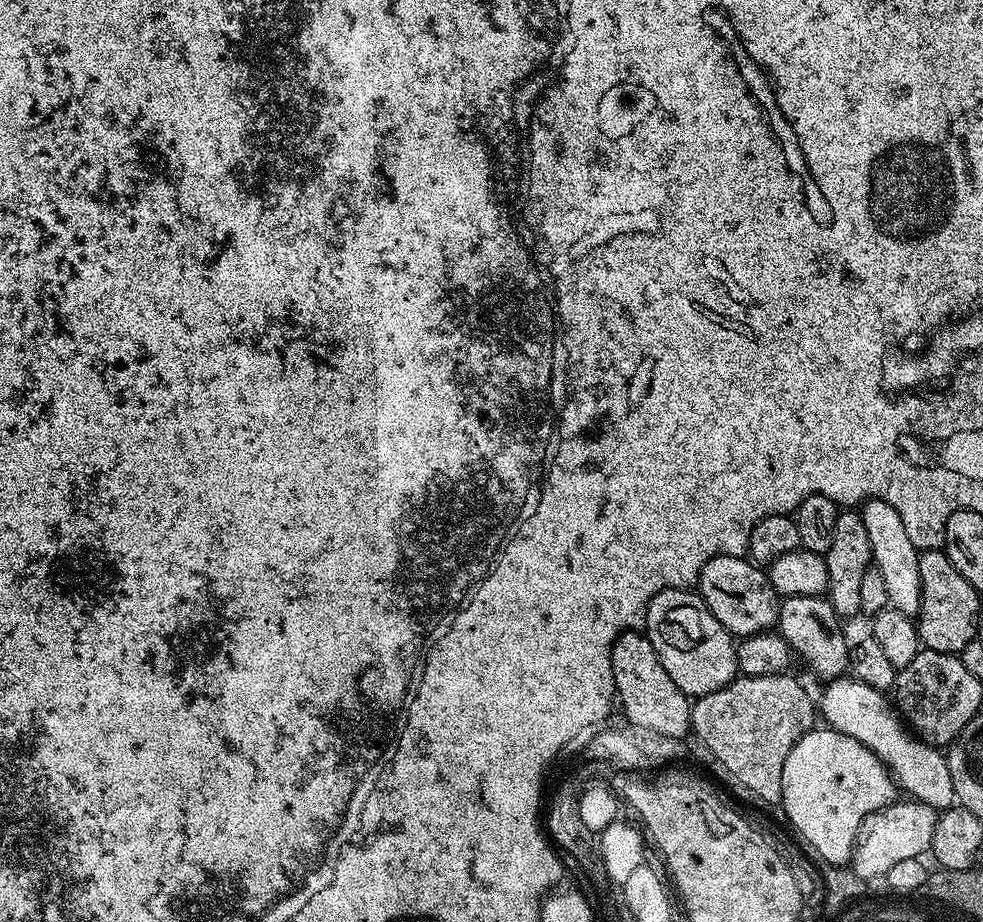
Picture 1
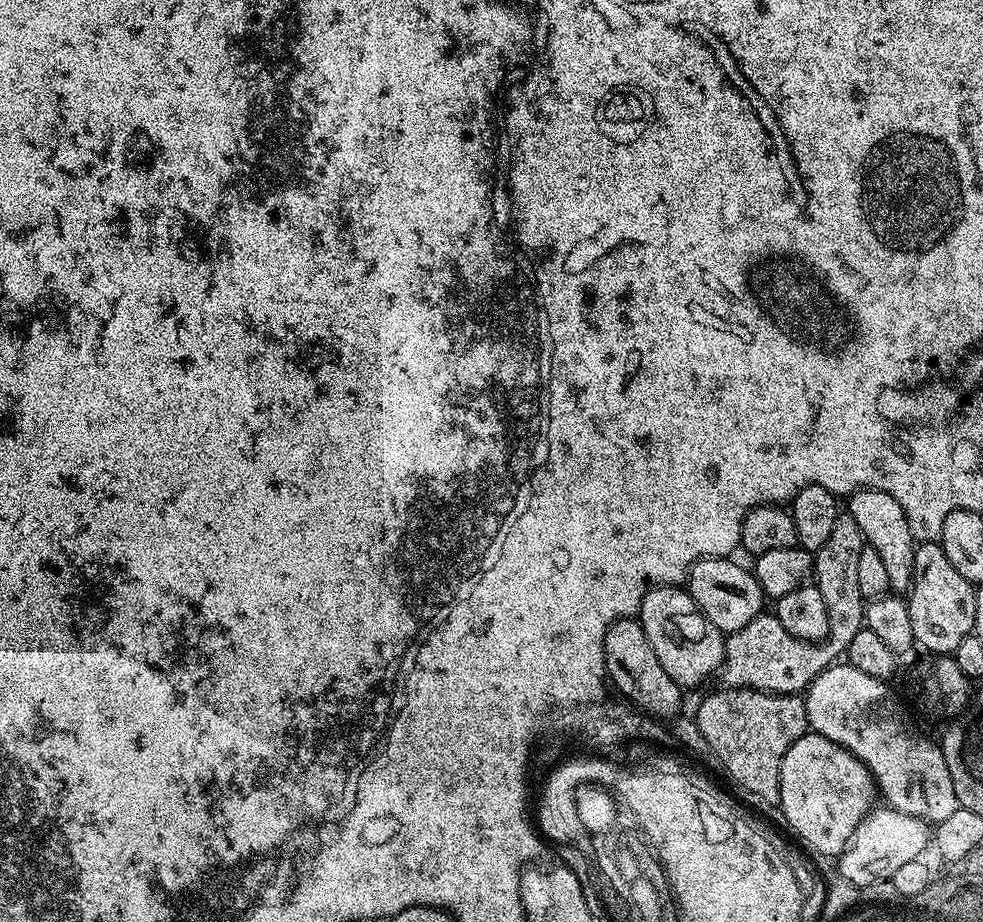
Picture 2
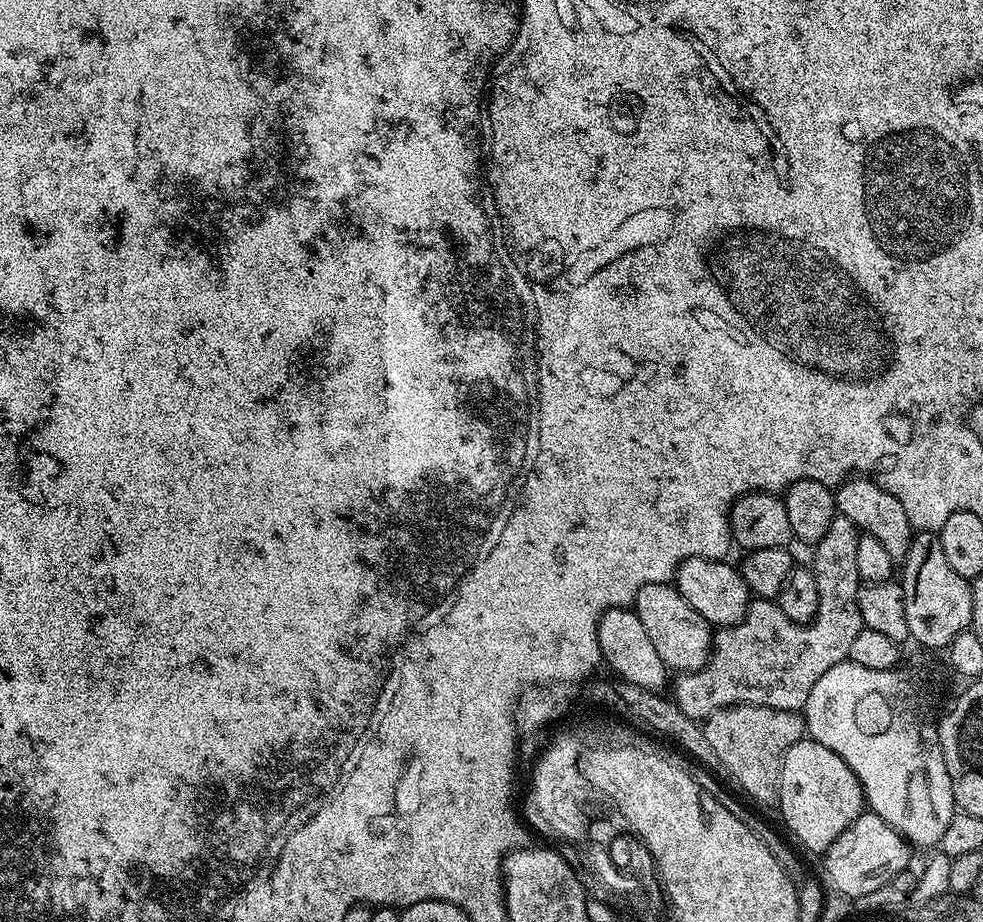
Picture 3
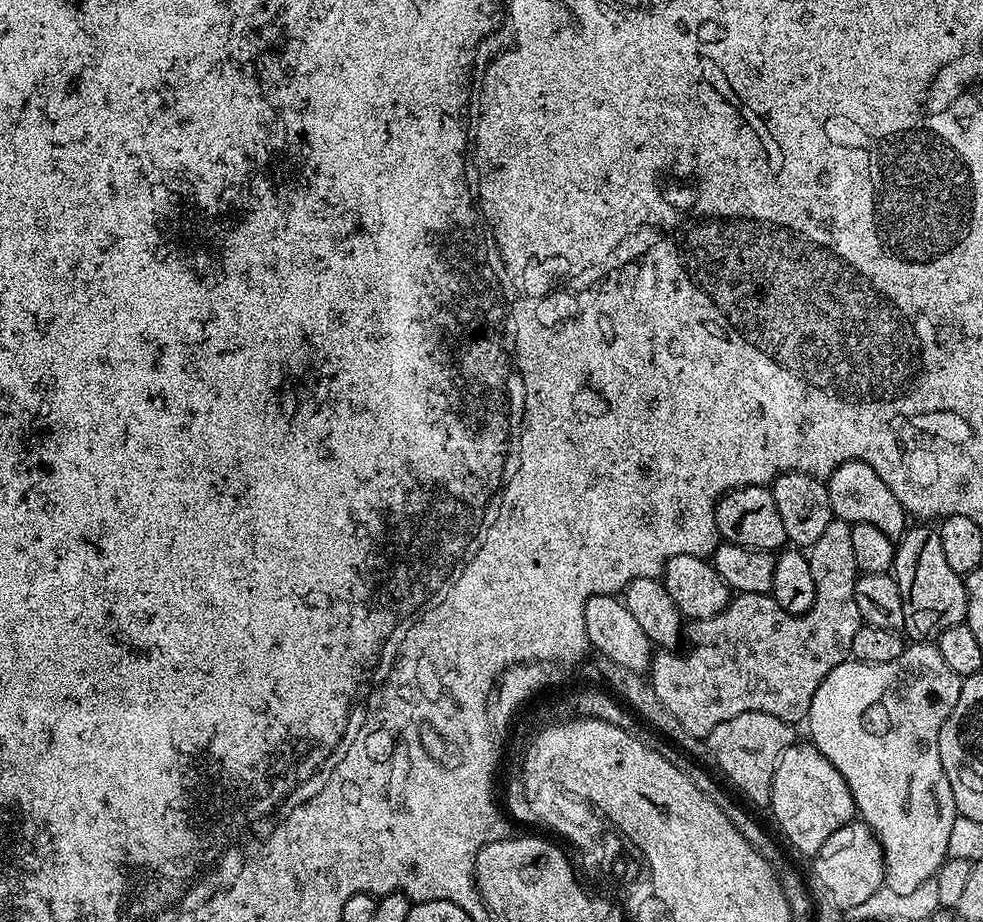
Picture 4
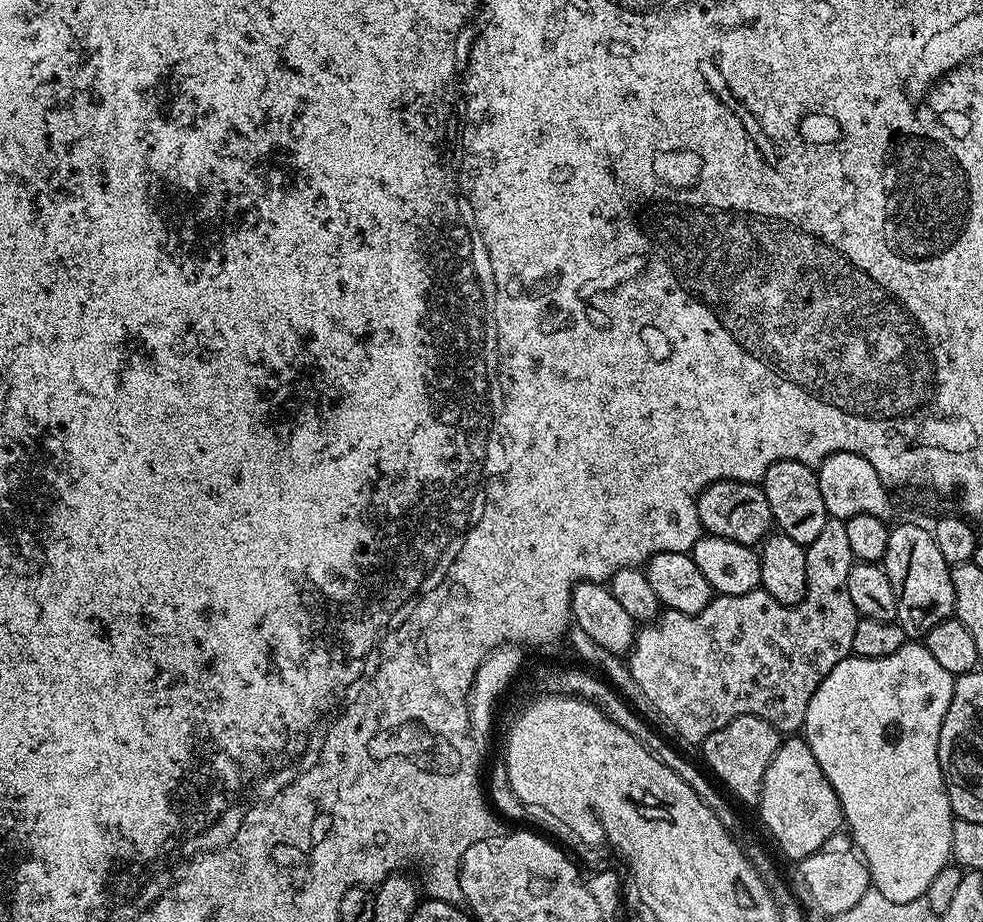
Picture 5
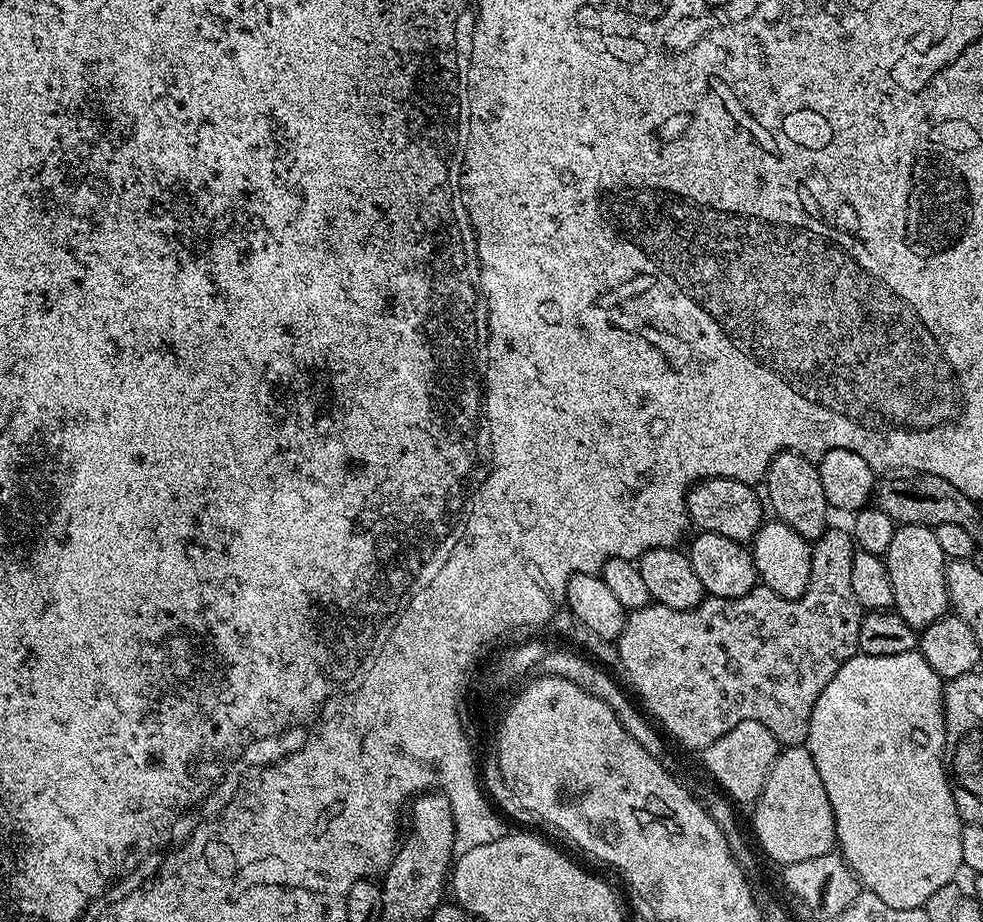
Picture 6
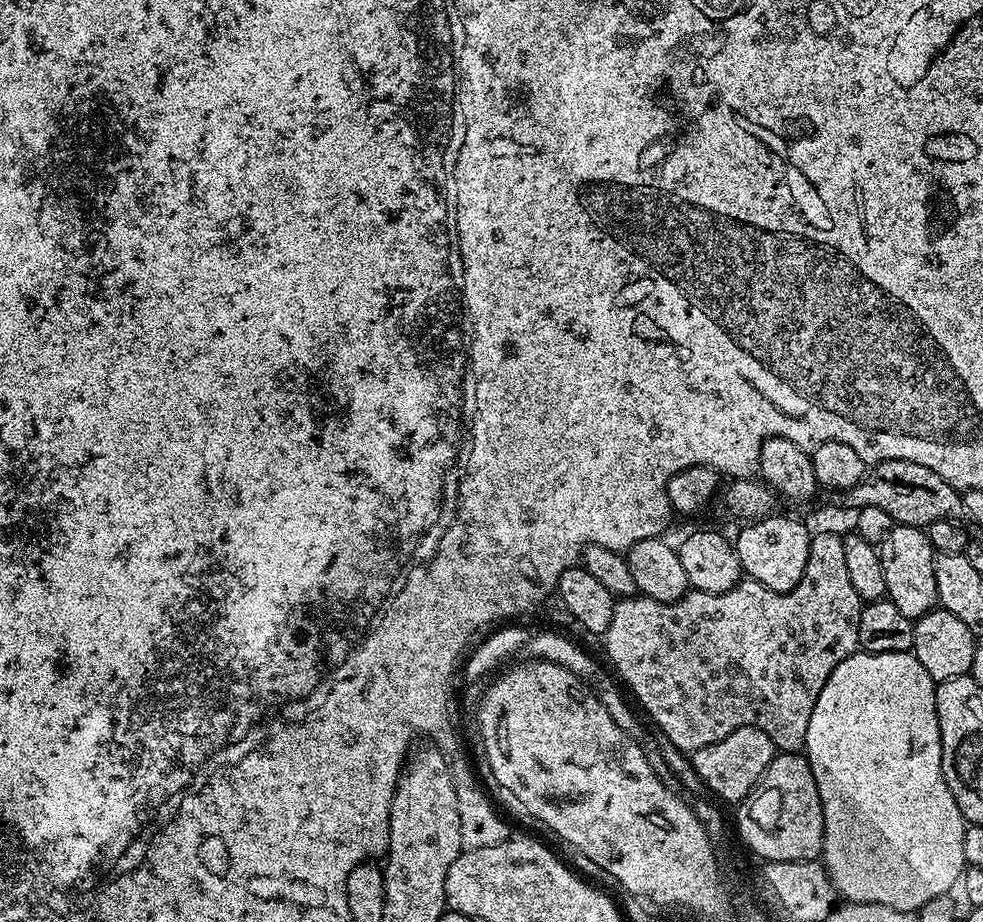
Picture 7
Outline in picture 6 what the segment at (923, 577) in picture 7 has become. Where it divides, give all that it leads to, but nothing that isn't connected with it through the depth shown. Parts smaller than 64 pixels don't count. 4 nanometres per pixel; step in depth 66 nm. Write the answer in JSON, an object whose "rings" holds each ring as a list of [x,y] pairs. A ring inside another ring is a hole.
{"rings":[[[901,524],[886,553],[890,586],[894,586],[894,611],[910,626],[923,630],[938,618],[942,618],[950,608],[948,603],[948,583],[944,573],[946,561],[934,528],[917,524]]]}

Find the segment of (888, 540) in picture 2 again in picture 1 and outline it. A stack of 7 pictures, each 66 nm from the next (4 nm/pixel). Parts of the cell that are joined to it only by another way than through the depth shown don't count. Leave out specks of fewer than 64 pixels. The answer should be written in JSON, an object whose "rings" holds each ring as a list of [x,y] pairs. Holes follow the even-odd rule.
{"rings":[[[881,500],[864,501],[859,514],[866,526],[866,534],[870,538],[873,565],[878,570],[878,574],[882,574],[886,585],[890,607],[894,610],[902,610],[902,614],[915,617],[920,611],[922,594],[918,574],[920,552],[914,546],[912,536],[902,523],[902,517],[898,515],[898,510],[894,510],[894,506]]]}

